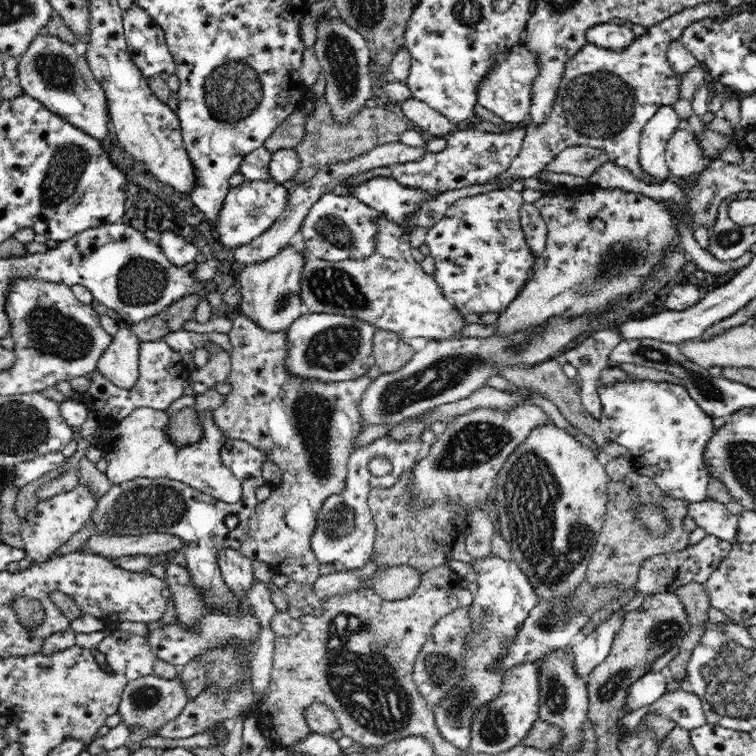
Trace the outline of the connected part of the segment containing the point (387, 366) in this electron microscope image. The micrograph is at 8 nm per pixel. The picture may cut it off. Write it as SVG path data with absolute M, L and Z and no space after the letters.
M384 329L374 332L372 350L375 364L386 374L400 370L415 353L414 348L403 342L398 334Z

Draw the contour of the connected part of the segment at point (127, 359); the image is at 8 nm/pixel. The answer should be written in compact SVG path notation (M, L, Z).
M118 329L108 348L96 364L96 369L120 388L132 388L139 377L139 356L141 340L132 329Z

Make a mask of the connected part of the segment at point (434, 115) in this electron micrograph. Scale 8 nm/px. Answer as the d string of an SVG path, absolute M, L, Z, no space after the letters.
M408 98L400 104L400 110L408 120L424 132L430 132L435 137L445 137L450 134L452 124L446 117L440 115L434 108L416 98Z

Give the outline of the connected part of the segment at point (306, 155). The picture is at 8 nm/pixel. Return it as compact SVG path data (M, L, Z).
M323 96L315 103L311 115L307 116L303 141L294 148L300 159L300 170L296 172L293 180L296 184L309 182L324 165L364 156L366 152L376 148L376 145L400 142L400 136L406 130L408 124L401 116L396 116L392 108L360 108L360 112L356 112L356 116L352 116L347 123L338 123Z

